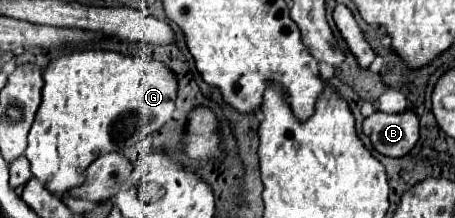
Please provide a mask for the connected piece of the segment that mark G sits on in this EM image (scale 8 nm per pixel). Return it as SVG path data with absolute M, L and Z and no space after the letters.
M73 51L67 55L59 55L49 61L43 69L43 99L37 109L33 127L29 131L29 143L25 149L25 157L31 163L31 171L37 179L53 191L53 195L65 199L65 193L81 185L85 167L93 163L99 155L119 151L125 147L137 145L147 135L159 131L175 111L177 99L177 75L173 69L153 57L137 57L113 51Z

